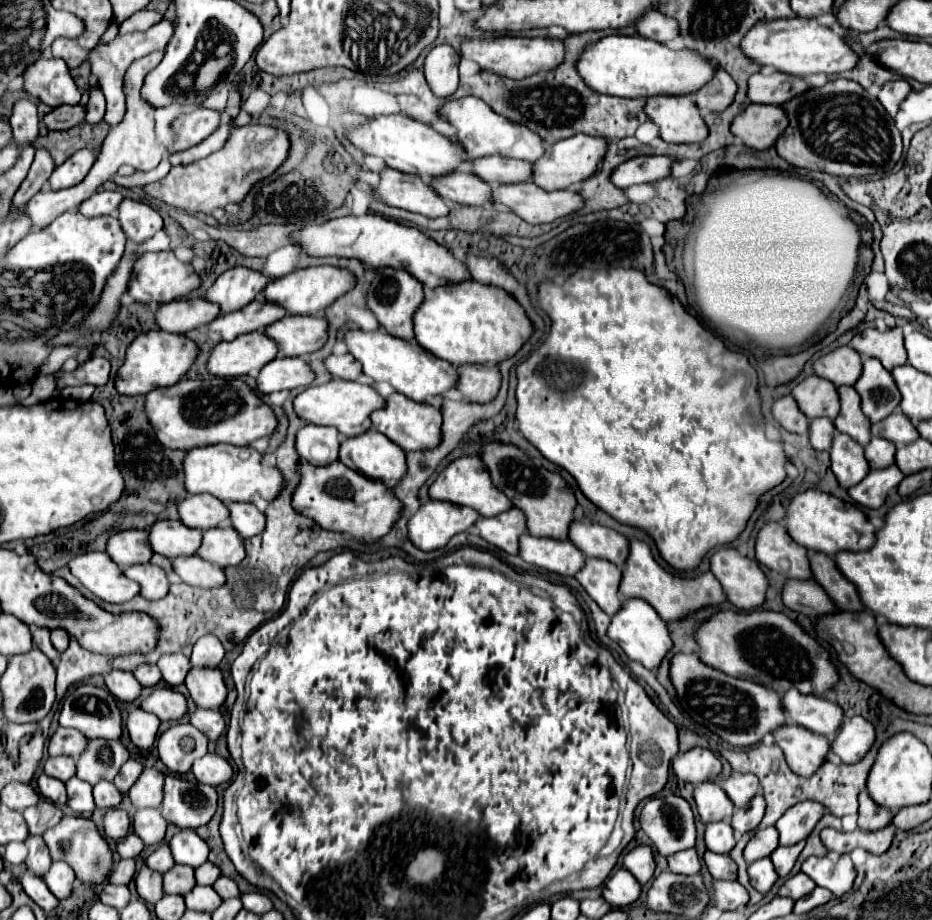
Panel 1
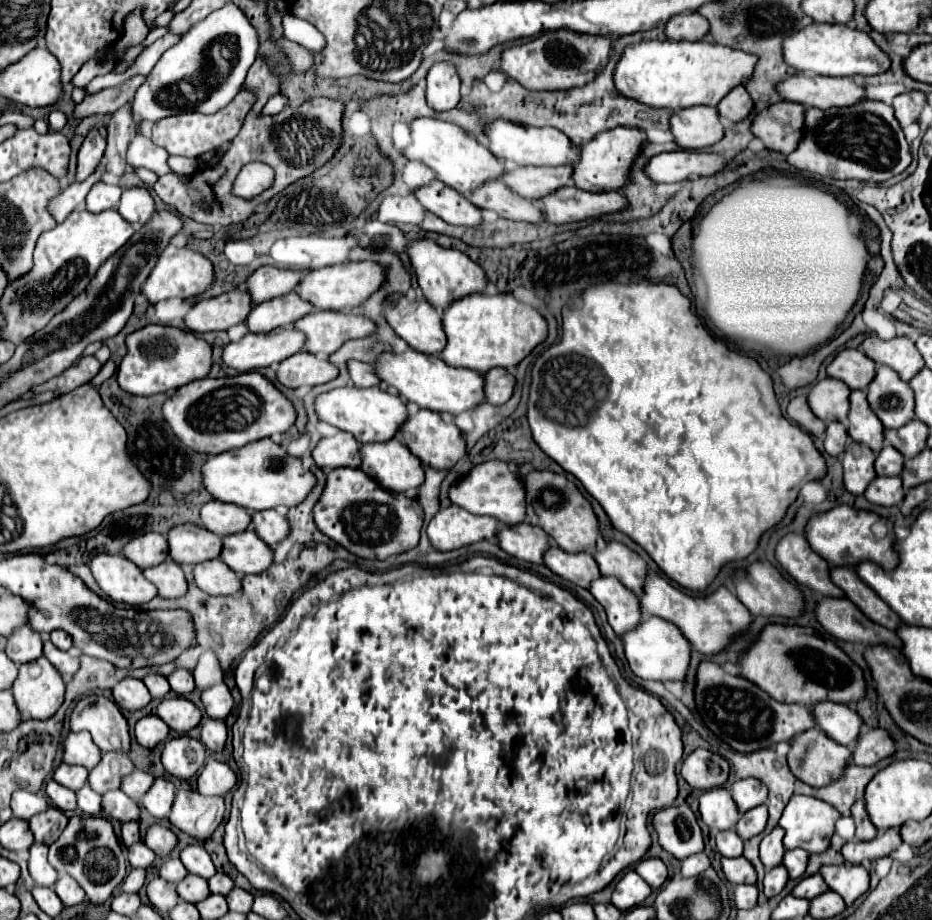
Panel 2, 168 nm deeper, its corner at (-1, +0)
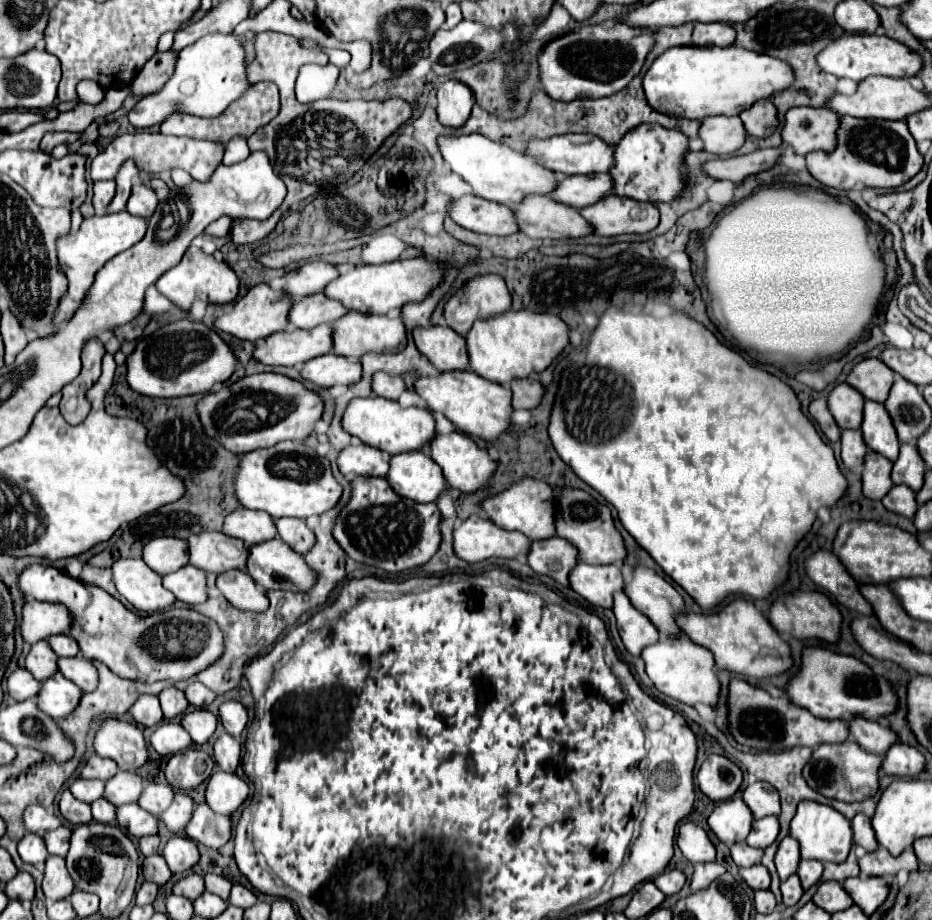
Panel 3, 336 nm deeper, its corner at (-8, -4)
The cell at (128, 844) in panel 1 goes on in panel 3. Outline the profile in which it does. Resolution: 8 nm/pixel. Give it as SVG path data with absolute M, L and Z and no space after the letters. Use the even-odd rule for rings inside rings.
M150 855L150 857L146 857L142 873L144 873L146 881L156 883L158 887L166 885L170 881L170 877L172 877L172 871L168 869L168 865L166 865L166 861L164 861L162 855Z

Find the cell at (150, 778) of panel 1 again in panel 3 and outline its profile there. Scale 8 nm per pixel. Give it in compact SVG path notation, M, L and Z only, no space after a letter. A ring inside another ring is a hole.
M176 791L176 797L172 801L172 805L162 813L162 821L164 825L172 831L172 833L182 833L184 827L188 825L188 819L192 817L192 811L194 811L194 801L192 797L188 797L186 793L182 791Z

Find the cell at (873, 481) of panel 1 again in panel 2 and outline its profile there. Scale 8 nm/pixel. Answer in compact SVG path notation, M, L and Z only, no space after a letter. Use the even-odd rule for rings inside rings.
M875 477L865 489L865 499L875 505L897 505L903 501L903 485L901 477Z

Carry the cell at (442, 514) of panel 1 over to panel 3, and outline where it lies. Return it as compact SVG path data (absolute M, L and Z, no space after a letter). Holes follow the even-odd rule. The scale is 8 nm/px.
M472 515L454 529L454 551L468 563L478 563L490 557L518 559L526 557L530 539L518 531L496 527L490 519Z

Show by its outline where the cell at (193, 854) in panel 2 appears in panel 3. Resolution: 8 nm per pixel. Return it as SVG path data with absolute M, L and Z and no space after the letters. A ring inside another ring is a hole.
M208 873L208 875L204 877L204 881L206 881L206 891L216 893L216 895L222 897L224 901L228 901L228 895L230 895L232 883L230 883L226 877L222 877L222 875L214 875L214 873Z

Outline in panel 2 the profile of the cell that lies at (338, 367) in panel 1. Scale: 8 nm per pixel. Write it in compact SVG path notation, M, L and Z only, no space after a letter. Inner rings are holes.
M349 361L349 363L347 363L347 371L349 371L351 381L353 381L357 387L373 387L373 385L379 385L379 383L381 383L381 381L377 379L377 375L373 373L373 367L371 367L369 363Z

